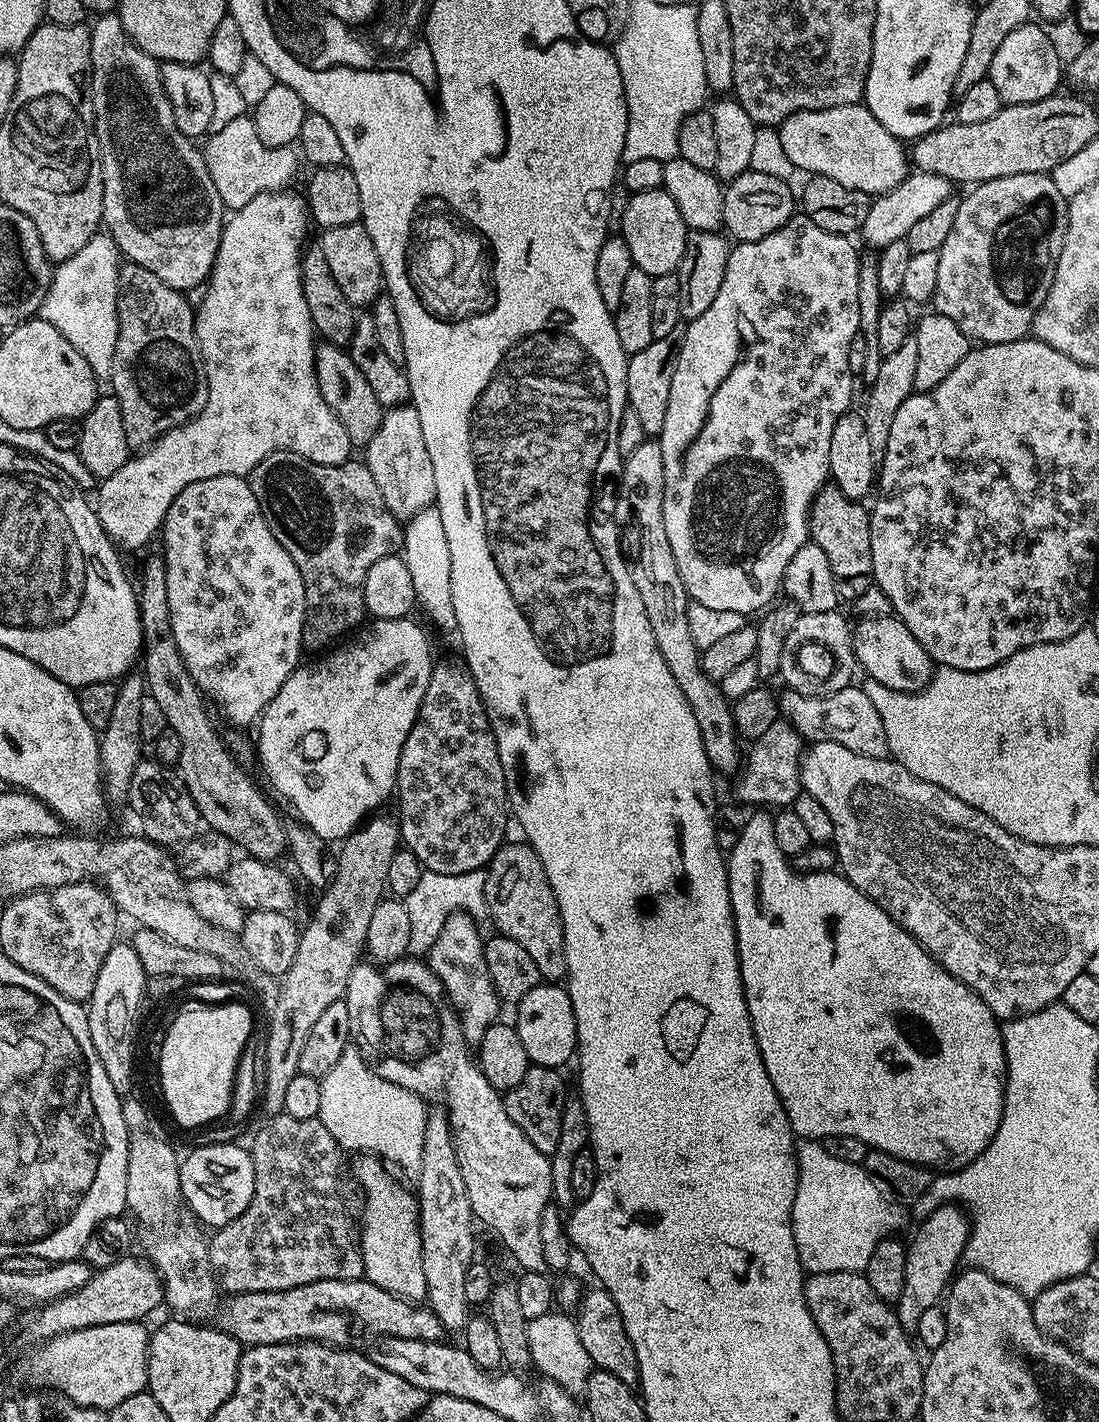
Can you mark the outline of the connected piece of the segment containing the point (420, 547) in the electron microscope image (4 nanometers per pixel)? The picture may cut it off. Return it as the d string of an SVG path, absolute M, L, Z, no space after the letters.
M436 507L423 508L402 528L402 555L414 578L416 603L432 619L436 628L450 634L456 632L454 598L450 594L450 542L446 542L446 530L442 526L442 514Z

